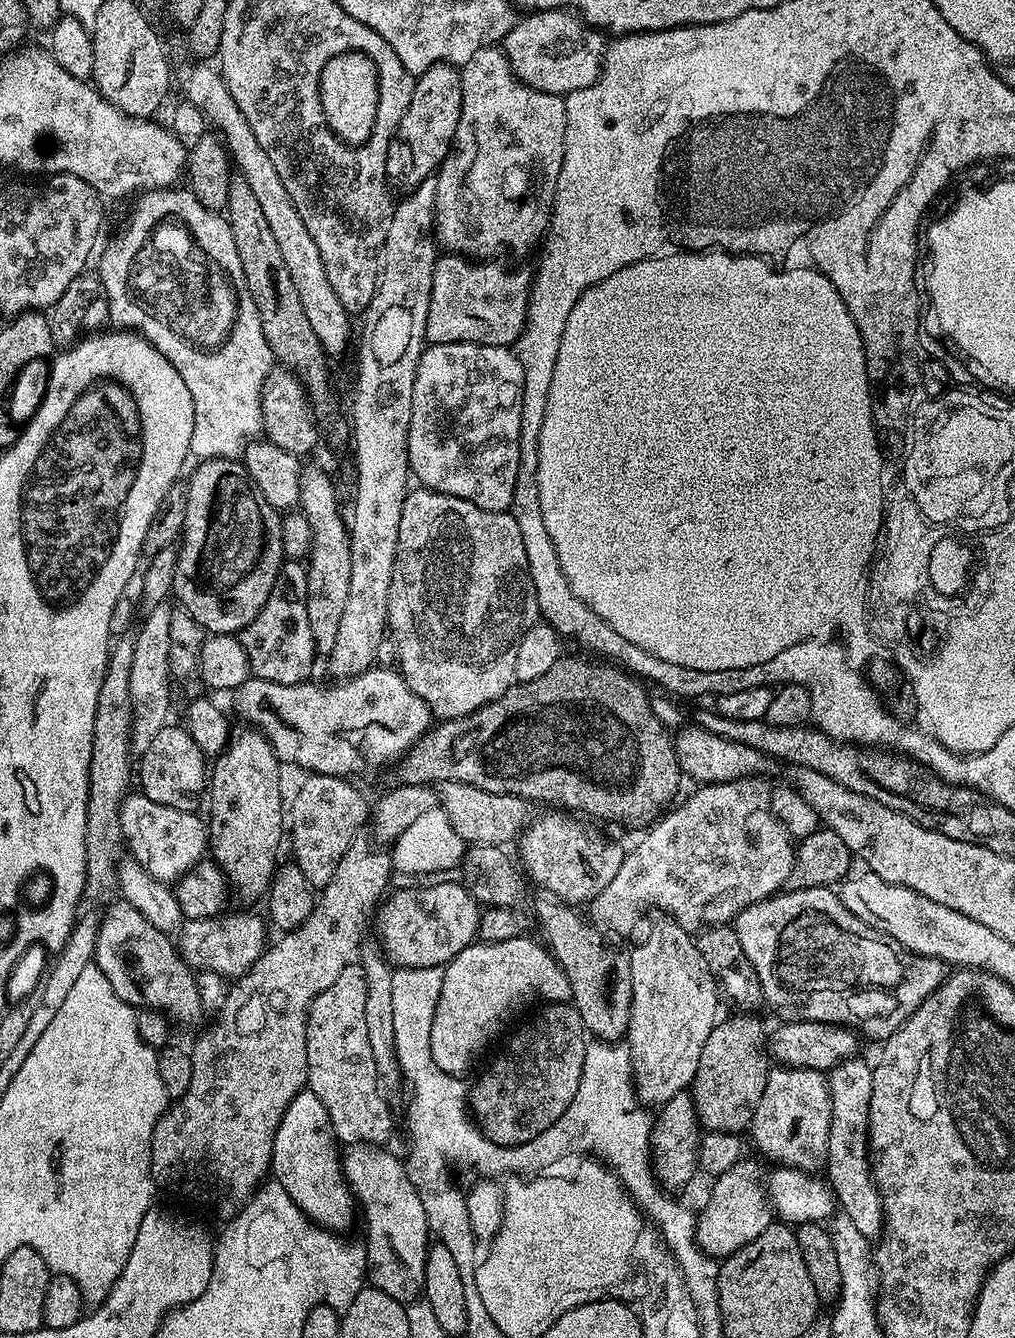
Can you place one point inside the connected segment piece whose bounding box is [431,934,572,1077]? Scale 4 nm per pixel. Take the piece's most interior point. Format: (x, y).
(484, 987)

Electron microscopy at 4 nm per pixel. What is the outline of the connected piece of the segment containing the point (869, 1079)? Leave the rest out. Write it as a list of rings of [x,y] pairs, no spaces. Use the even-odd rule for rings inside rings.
[[[858,1059],[841,1061],[826,1076],[832,1103],[832,1117],[829,1124],[829,1144],[824,1174],[841,1213],[850,1218],[864,1237],[872,1240],[881,1235],[884,1222],[880,1192],[872,1180],[868,1146],[870,1090],[874,1090],[873,1065],[869,1061],[867,1064],[866,1061]]]

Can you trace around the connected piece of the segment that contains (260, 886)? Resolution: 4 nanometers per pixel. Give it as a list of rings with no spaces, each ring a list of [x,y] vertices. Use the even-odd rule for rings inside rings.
[[[247,726],[241,727],[240,736],[233,735],[229,739],[228,747],[220,753],[219,756],[215,757],[214,763],[216,765],[211,765],[210,768],[210,783],[206,788],[206,800],[212,803],[212,809],[209,810],[208,816],[206,815],[206,823],[208,825],[208,843],[210,845],[210,856],[211,859],[215,860],[216,865],[219,866],[221,871],[224,872],[224,879],[228,881],[231,891],[236,892],[244,900],[256,900],[267,893],[273,876],[276,875],[276,869],[278,867],[278,859],[276,860],[276,855],[280,852],[280,839],[285,839],[286,836],[286,800],[280,797],[280,772],[282,765],[279,760],[277,760],[274,750],[272,749],[272,743],[267,740],[265,736],[261,736],[259,732],[254,728],[249,728]]]

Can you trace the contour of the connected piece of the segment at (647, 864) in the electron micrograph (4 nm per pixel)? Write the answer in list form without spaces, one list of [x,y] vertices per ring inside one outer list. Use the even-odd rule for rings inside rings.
[[[748,776],[697,787],[697,792],[685,804],[677,803],[671,811],[661,815],[645,831],[649,832],[637,842],[636,849],[625,855],[610,886],[591,900],[591,919],[597,925],[605,924],[612,932],[632,932],[640,920],[640,911],[657,904],[683,928],[704,930],[713,925],[727,925],[735,921],[743,908],[777,895],[790,878],[796,849],[794,838],[772,813],[773,785],[768,783],[759,776]]]

